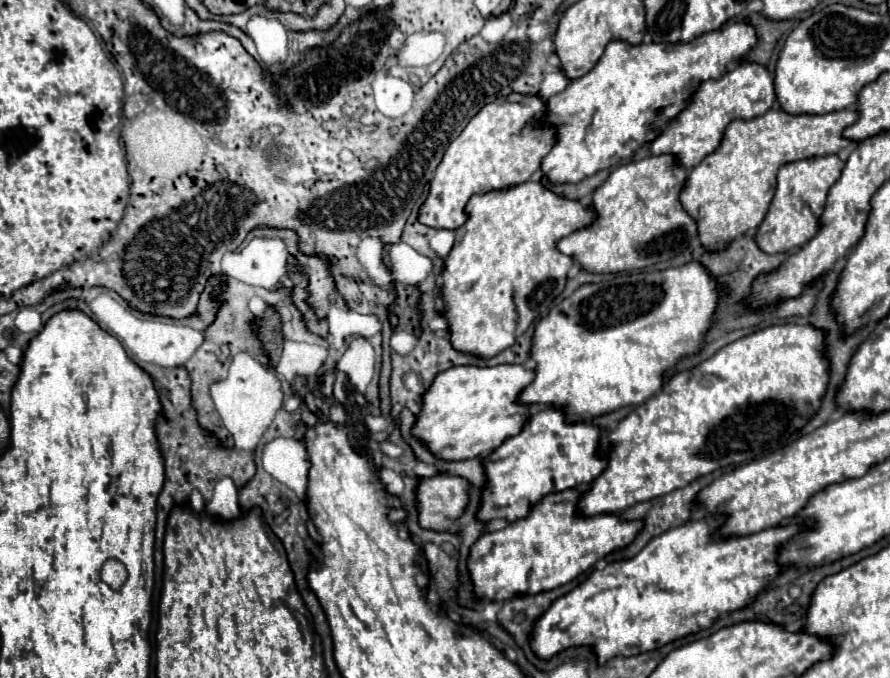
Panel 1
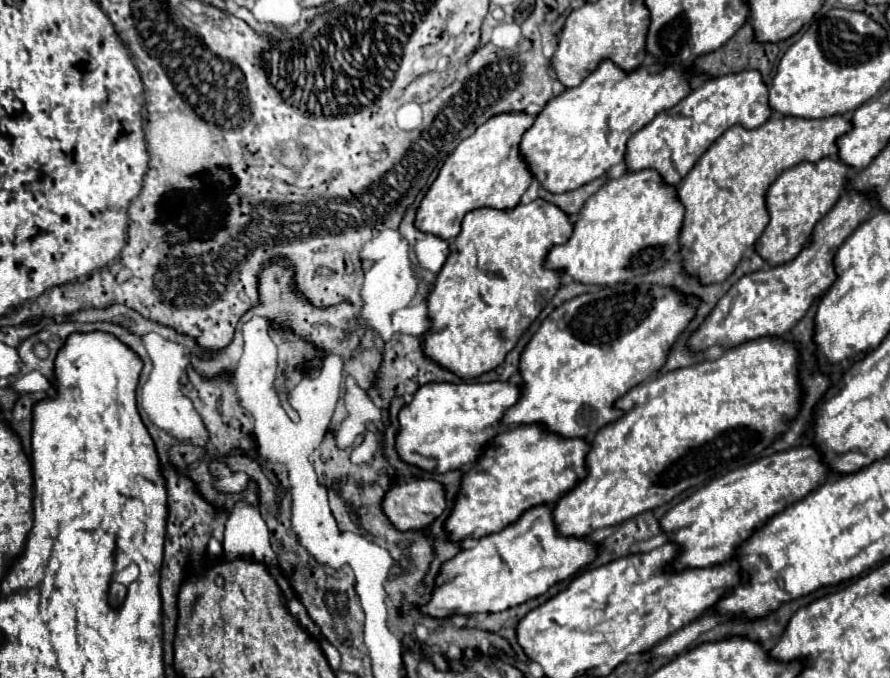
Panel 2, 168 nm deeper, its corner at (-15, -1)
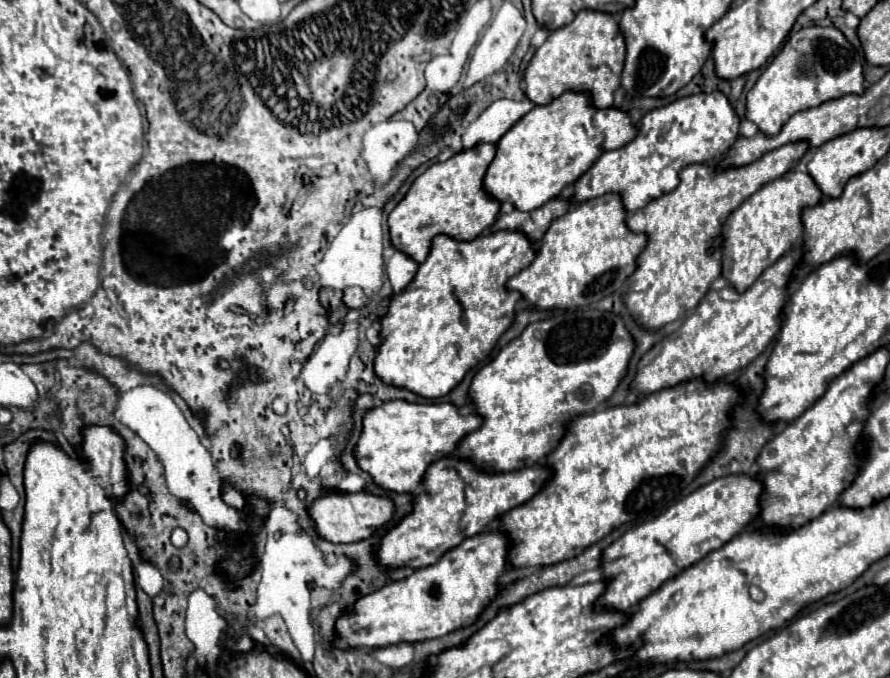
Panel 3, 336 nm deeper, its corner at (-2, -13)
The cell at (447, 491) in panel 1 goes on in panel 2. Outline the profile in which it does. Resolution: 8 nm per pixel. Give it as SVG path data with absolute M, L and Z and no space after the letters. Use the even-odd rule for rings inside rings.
M431 479L397 483L387 489L381 509L397 531L421 529L443 513L445 491Z

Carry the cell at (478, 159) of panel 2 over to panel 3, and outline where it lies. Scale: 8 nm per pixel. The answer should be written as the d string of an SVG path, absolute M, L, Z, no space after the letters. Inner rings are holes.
M480 143L478 147L452 155L448 161L428 167L412 183L408 195L396 205L396 209L388 217L392 245L412 257L416 263L422 263L436 235L446 233L454 239L470 241L480 237L488 227L492 227L500 211L500 201L486 193L482 181L494 157L496 143Z

